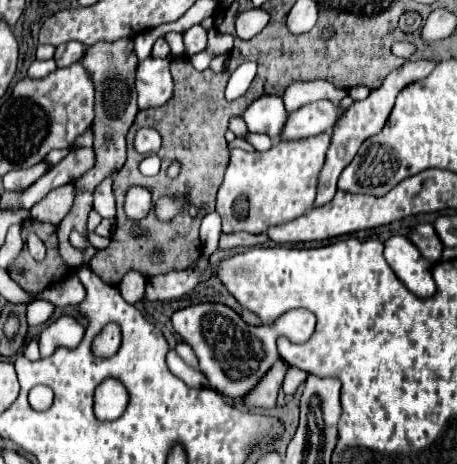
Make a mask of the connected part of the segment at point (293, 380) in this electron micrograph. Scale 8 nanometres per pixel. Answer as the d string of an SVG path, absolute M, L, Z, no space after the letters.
M291 366L291 368L285 372L285 382L283 382L285 392L287 392L287 394L293 394L293 392L299 388L299 384L305 382L305 378L307 378L307 372Z

